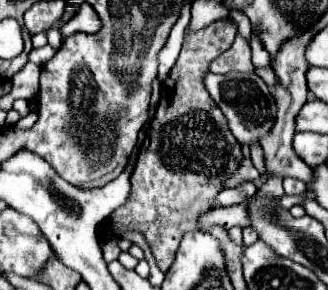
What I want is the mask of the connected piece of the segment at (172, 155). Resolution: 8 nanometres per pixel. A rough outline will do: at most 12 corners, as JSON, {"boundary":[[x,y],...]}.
{"boundary":[[229,18],[185,32],[117,236],[159,270],[243,158],[203,84]]}

